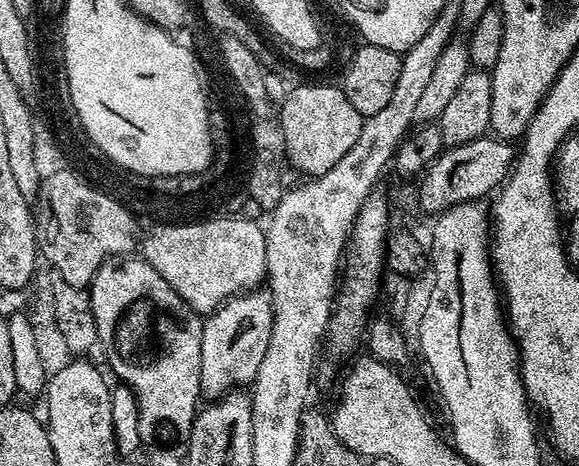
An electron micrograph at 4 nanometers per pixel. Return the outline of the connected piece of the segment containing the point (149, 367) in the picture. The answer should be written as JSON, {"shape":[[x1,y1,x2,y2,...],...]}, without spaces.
{"shape":[[113,257,103,263,98,269,98,273,94,273,90,286,86,291,88,303,92,306,92,316,94,317,94,325,98,325,98,337,100,338,100,346,103,354,108,354,108,363,112,366,112,371,117,375,121,384,131,387,138,401,138,409,140,410,140,421,145,428,156,427,159,423,165,423,168,427,173,427,180,434,180,437,186,437,192,431,192,423,196,420,196,413,202,403,202,392,200,390,200,366,202,365,202,329,204,328,204,319,201,312,195,311,190,305,186,305,186,301,182,301,182,297,178,297,178,293,174,293,174,289,166,281,166,277,162,277,162,273,158,269,154,269,144,260,143,257]]}

